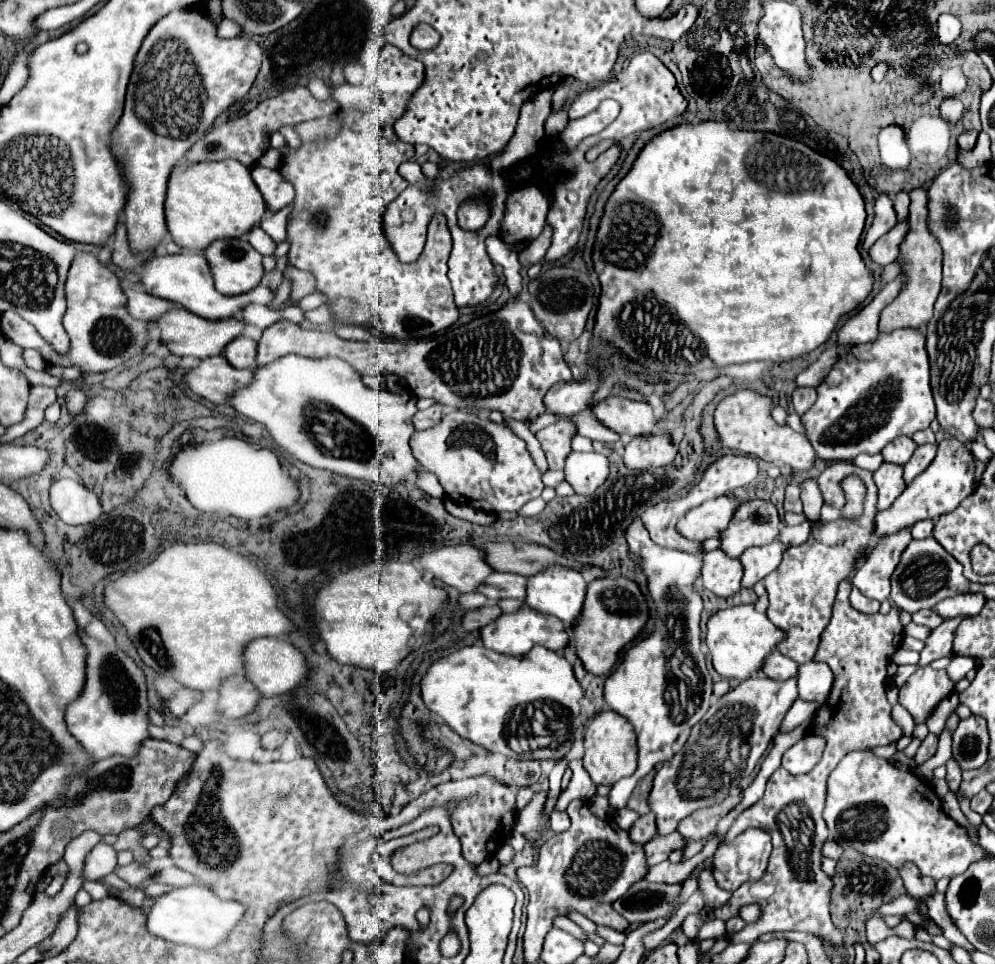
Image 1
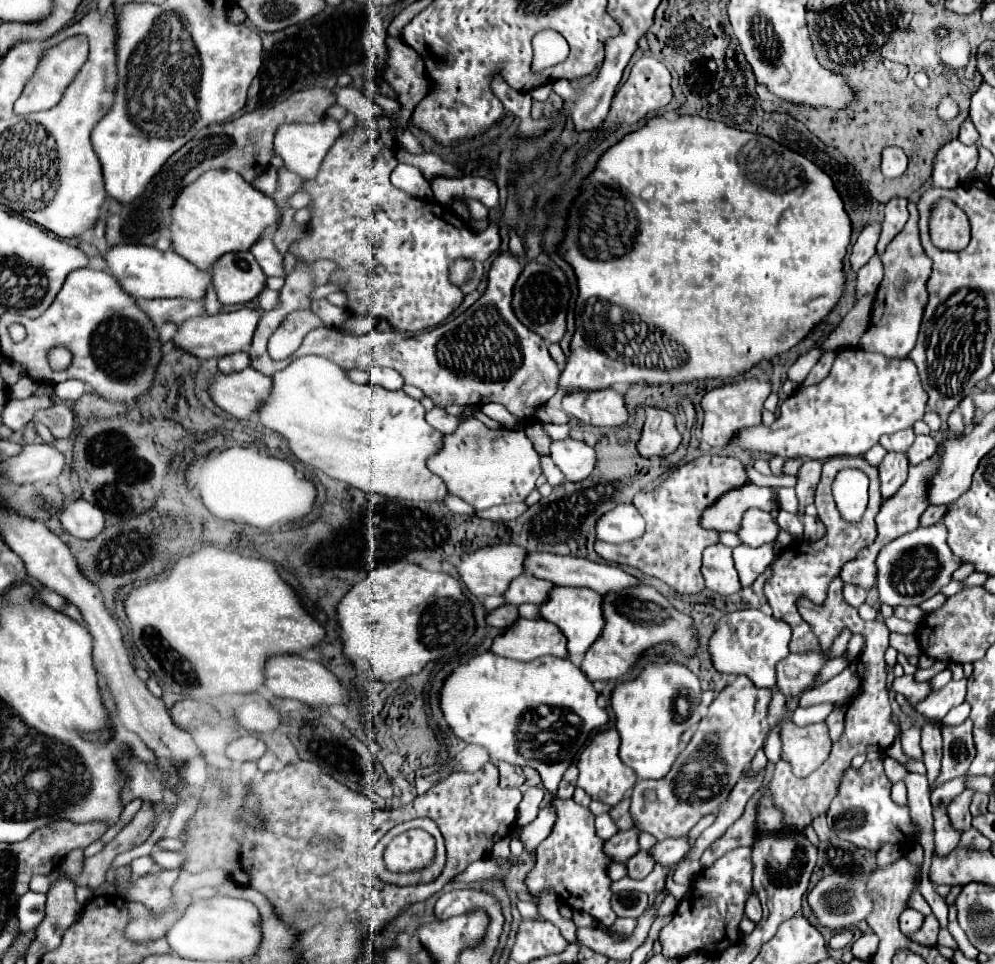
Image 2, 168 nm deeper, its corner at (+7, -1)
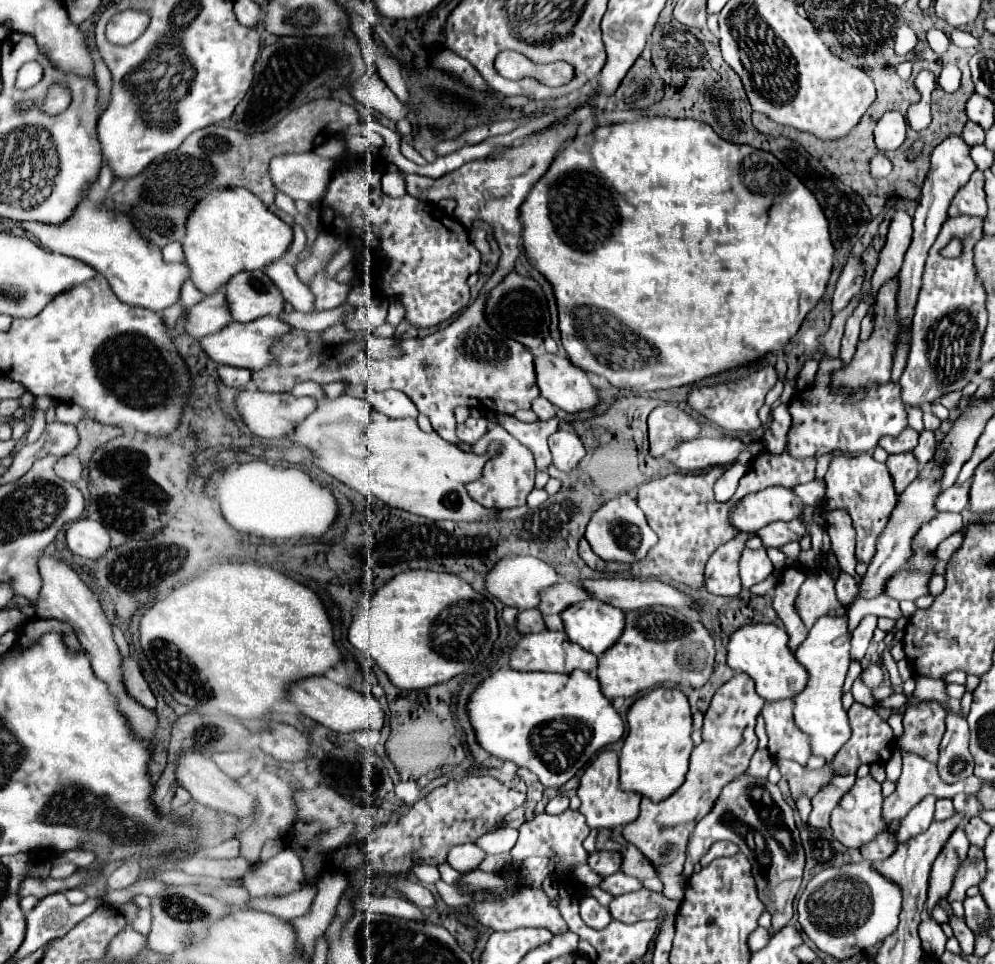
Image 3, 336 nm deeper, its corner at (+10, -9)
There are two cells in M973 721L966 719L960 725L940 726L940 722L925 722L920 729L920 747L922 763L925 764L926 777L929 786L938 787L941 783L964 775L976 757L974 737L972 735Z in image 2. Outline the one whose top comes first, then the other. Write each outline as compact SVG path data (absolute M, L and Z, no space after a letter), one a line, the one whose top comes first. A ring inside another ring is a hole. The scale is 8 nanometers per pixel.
M966 719L960 725L942 727L942 763L940 778L933 787L964 775L976 757L973 721Z
M925 722L920 729L922 763L925 764L929 786L940 778L942 763L942 726L940 722Z

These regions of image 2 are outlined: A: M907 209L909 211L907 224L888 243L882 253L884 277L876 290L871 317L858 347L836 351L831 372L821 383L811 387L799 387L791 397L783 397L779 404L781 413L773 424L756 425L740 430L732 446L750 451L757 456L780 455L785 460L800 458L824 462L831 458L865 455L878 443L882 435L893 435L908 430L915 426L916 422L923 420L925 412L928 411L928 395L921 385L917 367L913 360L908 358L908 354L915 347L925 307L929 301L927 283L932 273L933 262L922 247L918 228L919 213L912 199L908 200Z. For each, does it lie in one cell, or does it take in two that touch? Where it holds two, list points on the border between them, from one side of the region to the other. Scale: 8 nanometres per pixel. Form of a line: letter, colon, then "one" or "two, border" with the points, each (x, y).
A: two, border (858, 346), (865, 350), (880, 352), (888, 356), (907, 356)

